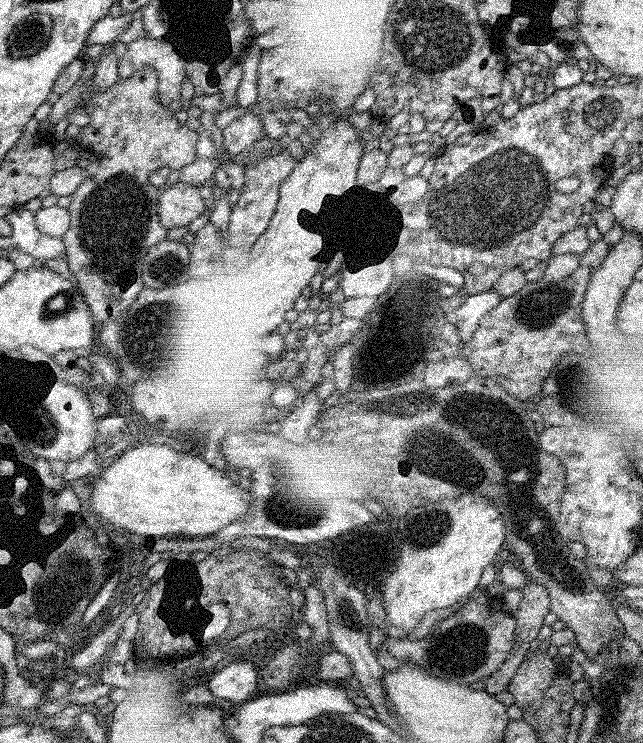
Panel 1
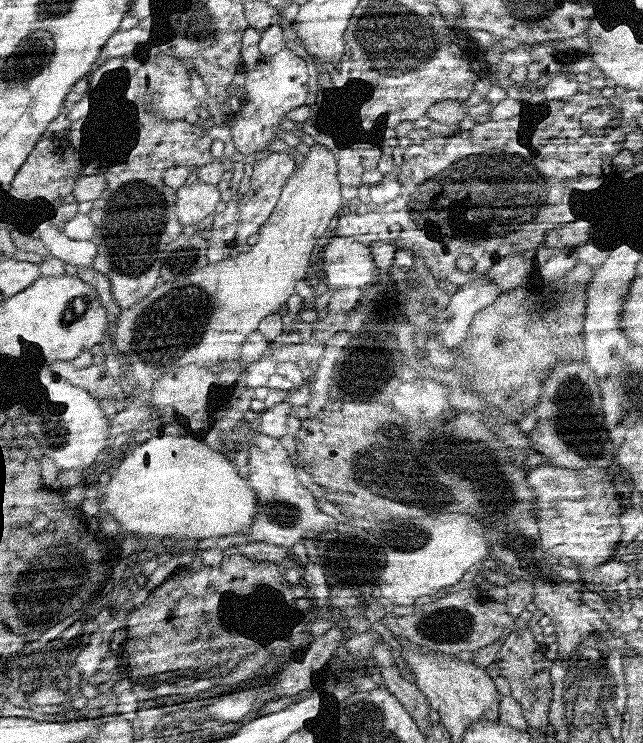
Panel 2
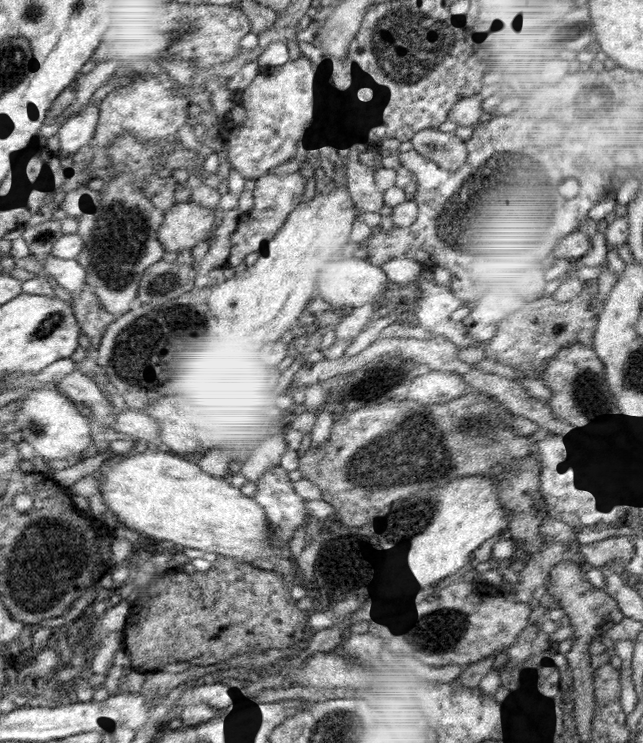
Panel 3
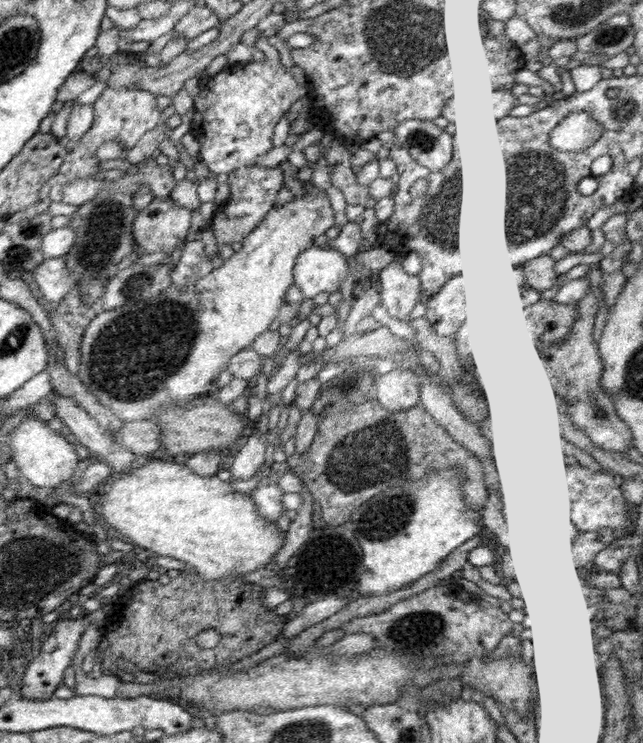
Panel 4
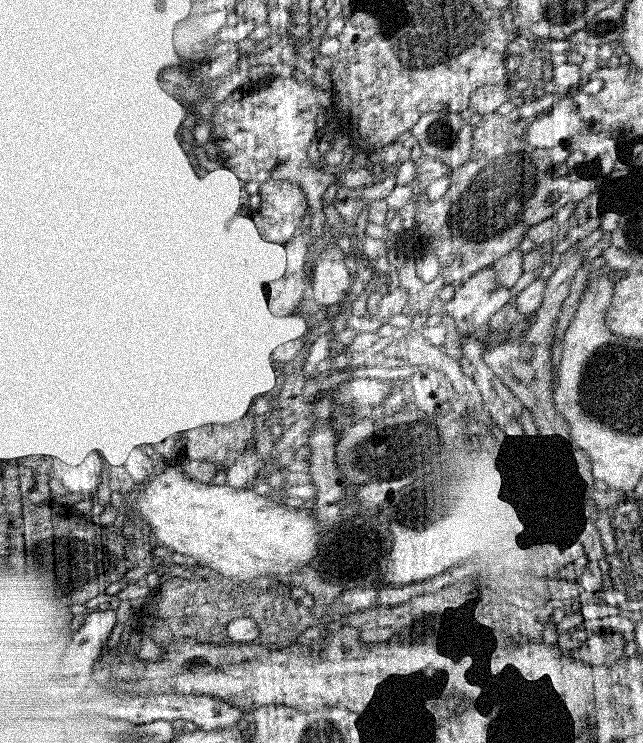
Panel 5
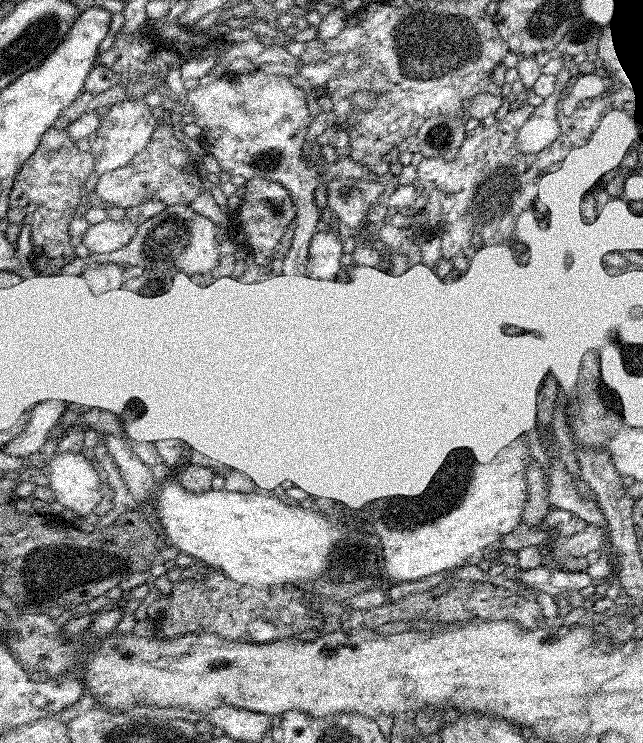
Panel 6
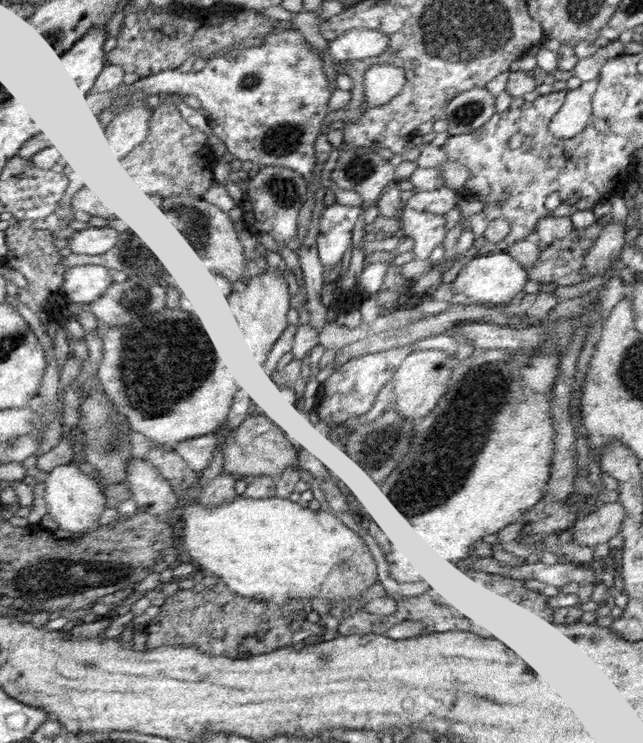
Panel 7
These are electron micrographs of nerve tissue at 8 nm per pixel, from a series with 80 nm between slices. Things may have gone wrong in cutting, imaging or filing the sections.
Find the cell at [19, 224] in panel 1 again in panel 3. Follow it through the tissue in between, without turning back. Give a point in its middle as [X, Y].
[71, 275]

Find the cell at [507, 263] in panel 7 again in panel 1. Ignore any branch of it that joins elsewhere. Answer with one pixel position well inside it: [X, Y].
[466, 319]

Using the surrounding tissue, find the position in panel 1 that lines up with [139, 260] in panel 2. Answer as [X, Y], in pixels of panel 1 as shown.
[116, 265]

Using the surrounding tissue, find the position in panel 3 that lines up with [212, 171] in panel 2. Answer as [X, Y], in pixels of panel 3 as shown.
[206, 187]

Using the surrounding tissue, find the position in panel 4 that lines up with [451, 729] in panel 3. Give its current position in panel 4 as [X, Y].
[441, 729]

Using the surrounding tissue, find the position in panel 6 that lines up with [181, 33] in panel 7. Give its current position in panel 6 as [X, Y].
[176, 46]

